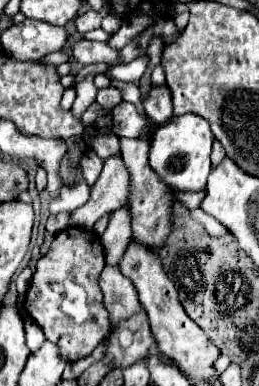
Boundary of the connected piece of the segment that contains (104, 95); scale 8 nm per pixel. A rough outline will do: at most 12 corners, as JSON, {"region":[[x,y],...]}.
{"region":[[113,86],[99,88],[97,102],[105,110],[121,102],[119,90]]}

